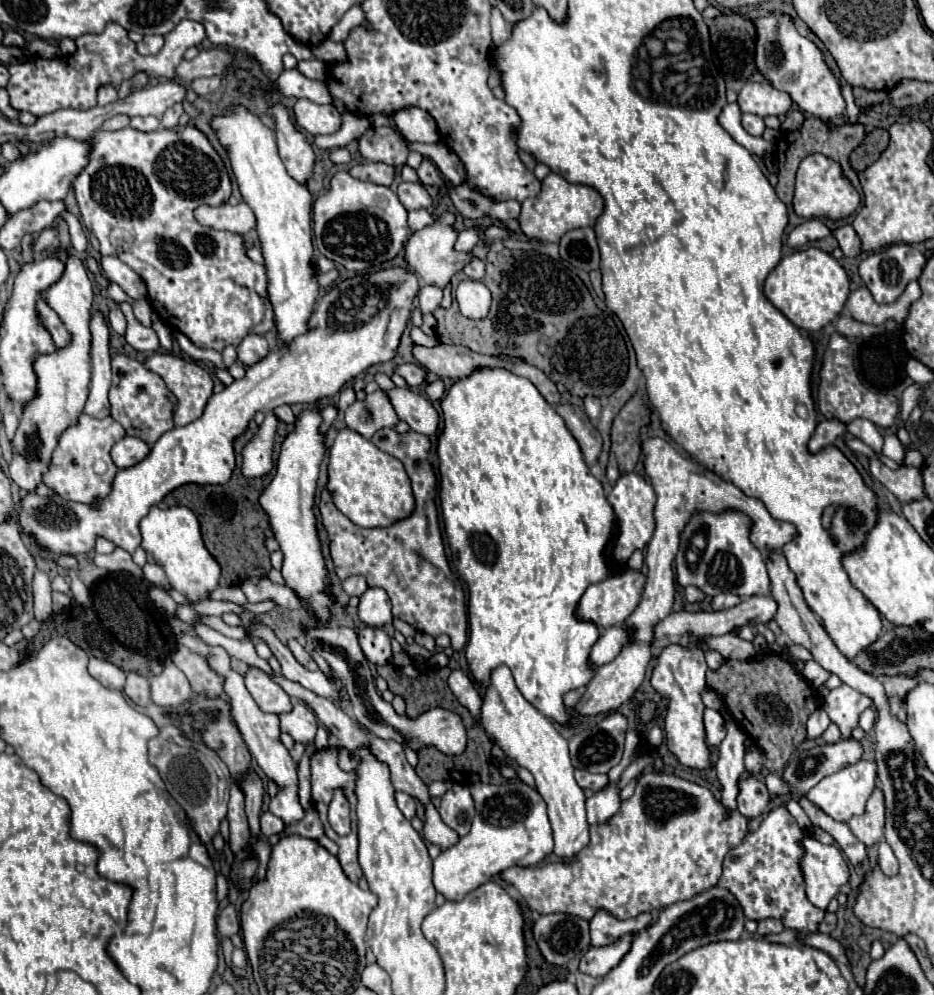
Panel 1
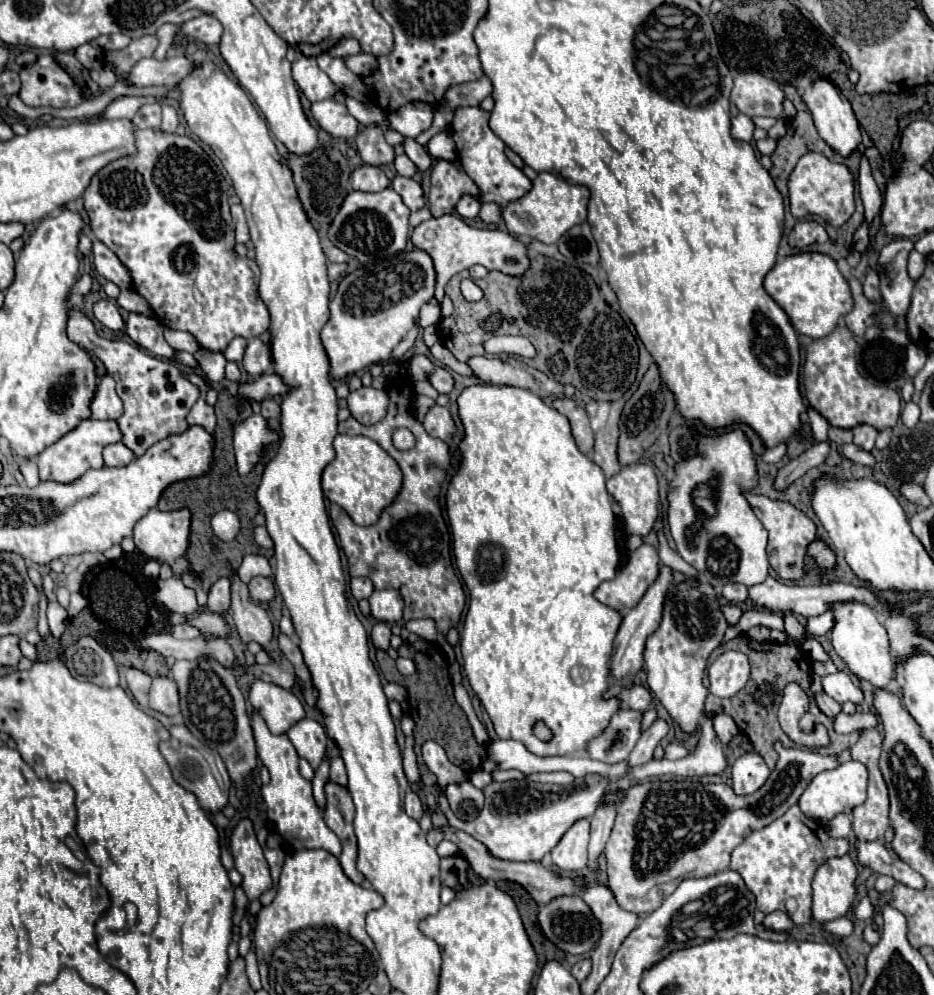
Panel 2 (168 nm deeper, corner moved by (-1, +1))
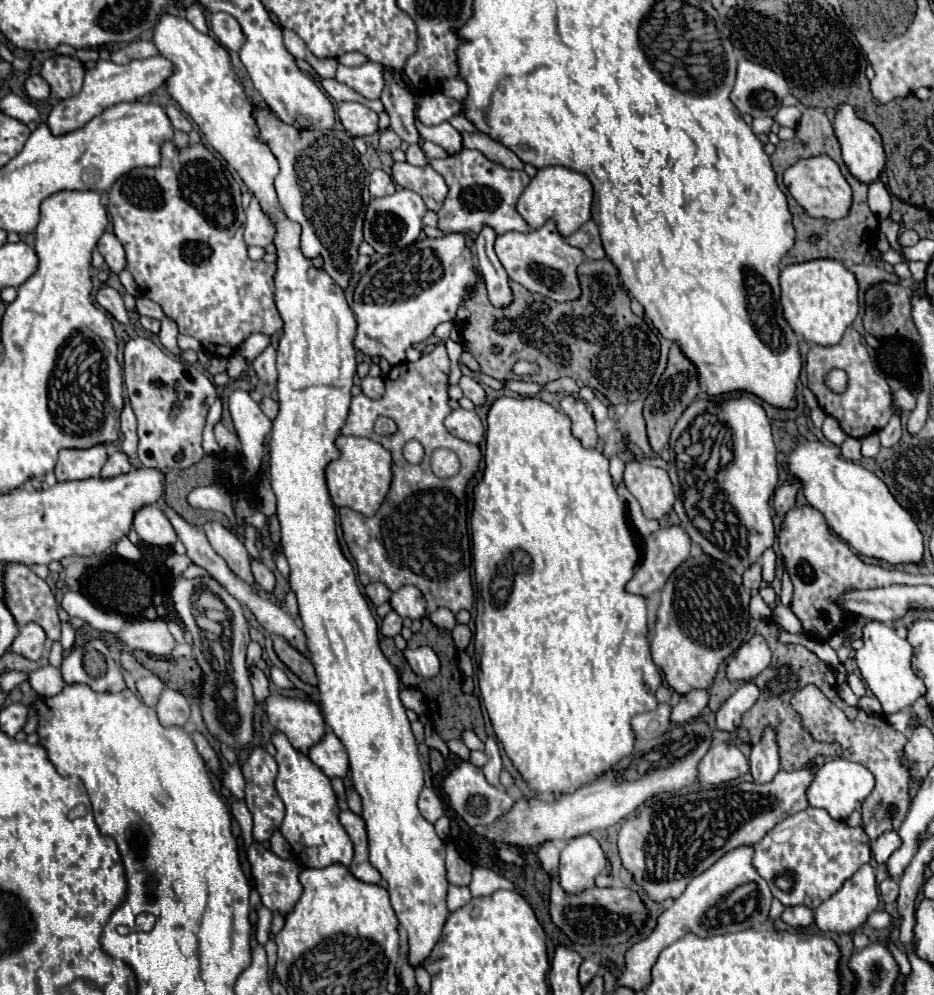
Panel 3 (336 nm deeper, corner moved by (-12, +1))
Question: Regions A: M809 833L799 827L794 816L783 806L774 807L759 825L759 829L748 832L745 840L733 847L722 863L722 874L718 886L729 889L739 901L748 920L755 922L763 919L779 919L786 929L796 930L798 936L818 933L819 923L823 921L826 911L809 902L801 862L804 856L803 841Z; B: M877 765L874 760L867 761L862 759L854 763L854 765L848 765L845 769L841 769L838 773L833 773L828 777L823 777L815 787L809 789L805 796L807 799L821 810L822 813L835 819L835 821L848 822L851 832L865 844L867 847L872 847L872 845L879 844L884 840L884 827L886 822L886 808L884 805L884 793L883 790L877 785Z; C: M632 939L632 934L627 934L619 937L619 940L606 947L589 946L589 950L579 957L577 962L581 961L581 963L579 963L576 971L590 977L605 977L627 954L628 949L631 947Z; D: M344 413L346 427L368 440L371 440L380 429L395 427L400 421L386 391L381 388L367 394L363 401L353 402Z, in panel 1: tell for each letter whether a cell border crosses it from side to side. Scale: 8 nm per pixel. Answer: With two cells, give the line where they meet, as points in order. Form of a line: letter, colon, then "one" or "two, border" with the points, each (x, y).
A: one
B: two, border (876, 784), (868, 796), (864, 810), (860, 814), (855, 814), (848, 822)
C: one
D: one

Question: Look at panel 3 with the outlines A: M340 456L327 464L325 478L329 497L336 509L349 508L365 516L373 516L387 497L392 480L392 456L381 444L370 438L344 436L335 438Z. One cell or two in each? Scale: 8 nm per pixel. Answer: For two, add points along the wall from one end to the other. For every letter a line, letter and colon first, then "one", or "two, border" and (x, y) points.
A: one

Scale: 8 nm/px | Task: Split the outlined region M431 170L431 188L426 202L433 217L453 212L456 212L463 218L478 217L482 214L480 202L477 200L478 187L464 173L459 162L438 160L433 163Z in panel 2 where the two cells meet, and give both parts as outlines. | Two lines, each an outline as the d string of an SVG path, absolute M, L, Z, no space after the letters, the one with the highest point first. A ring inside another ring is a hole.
M438 160L433 163L431 170L431 188L426 202L433 217L455 212L457 200L462 197L464 193L474 197L478 196L479 190L476 183L473 183L472 179L464 173L459 162Z
M464 193L457 200L455 212L463 218L478 217L482 214L480 202L477 197Z

